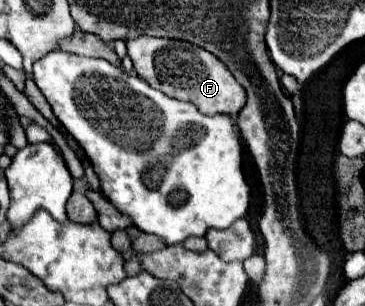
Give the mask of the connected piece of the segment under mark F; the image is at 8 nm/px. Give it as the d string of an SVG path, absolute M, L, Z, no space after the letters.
M140 35L136 39L128 39L126 47L138 77L142 77L148 85L156 87L168 97L176 97L180 101L188 101L196 105L196 109L204 115L220 113L220 115L236 117L246 103L246 91L232 77L228 67L216 55L208 53L206 49L194 43Z

